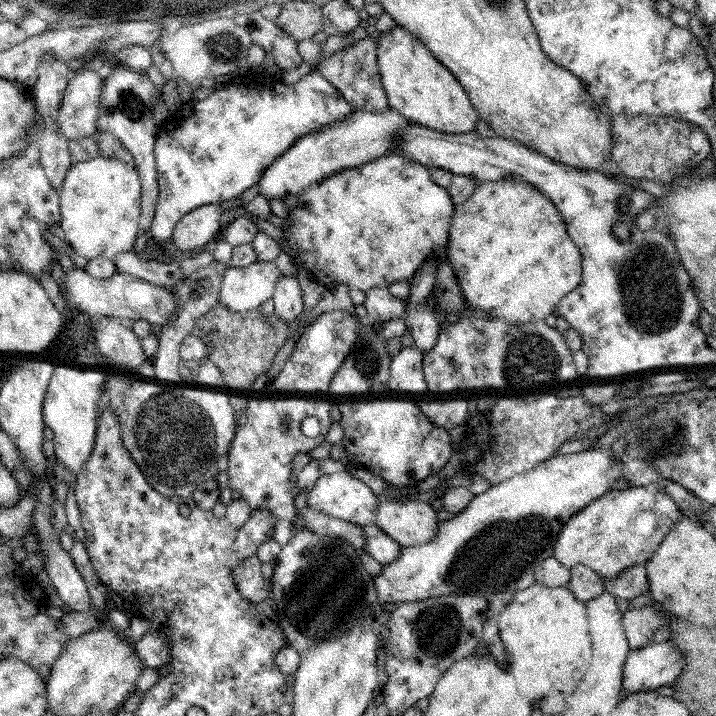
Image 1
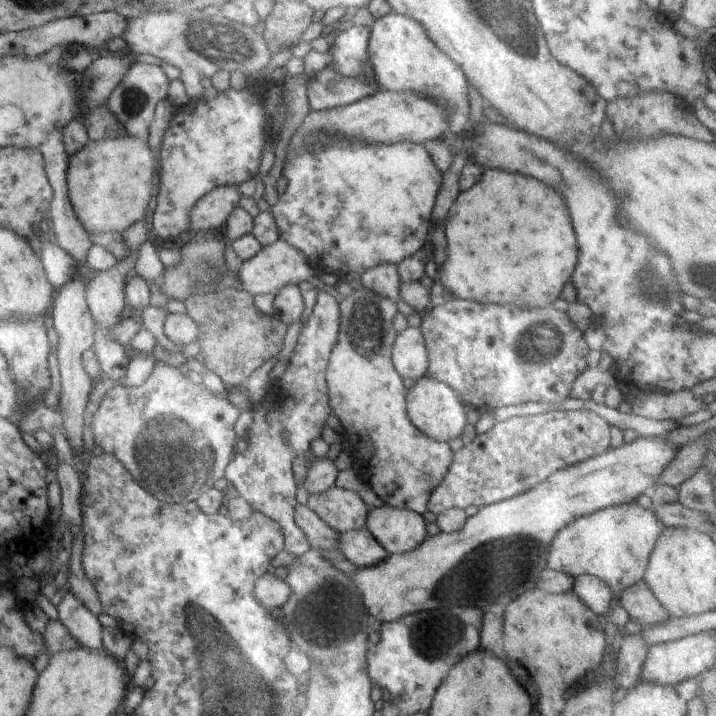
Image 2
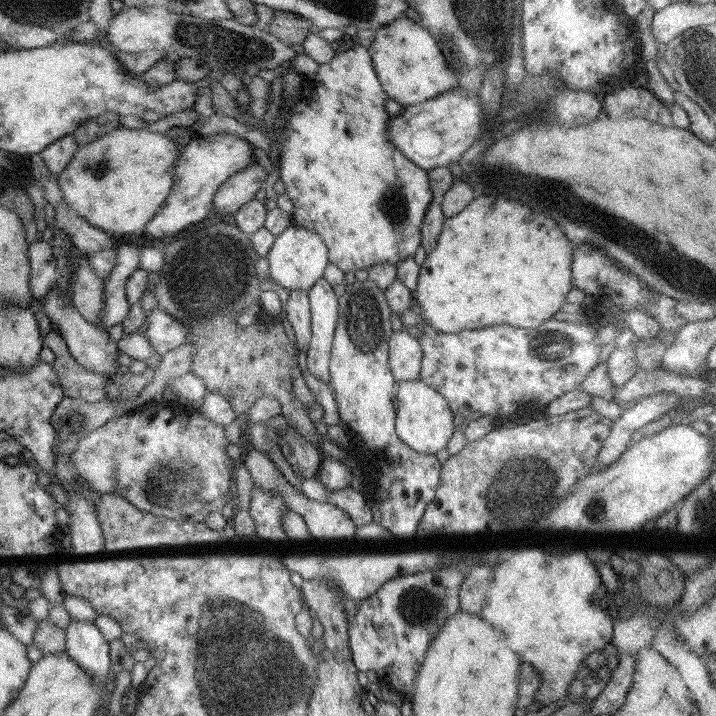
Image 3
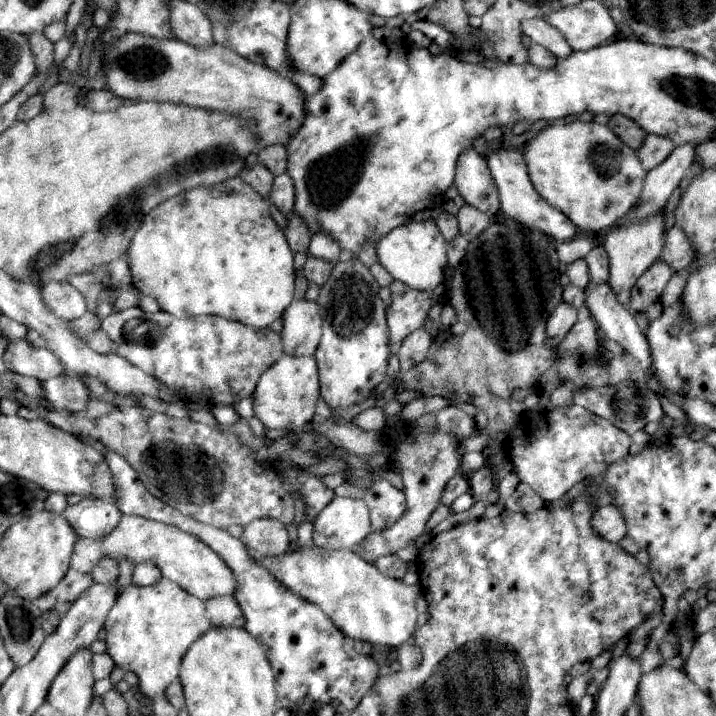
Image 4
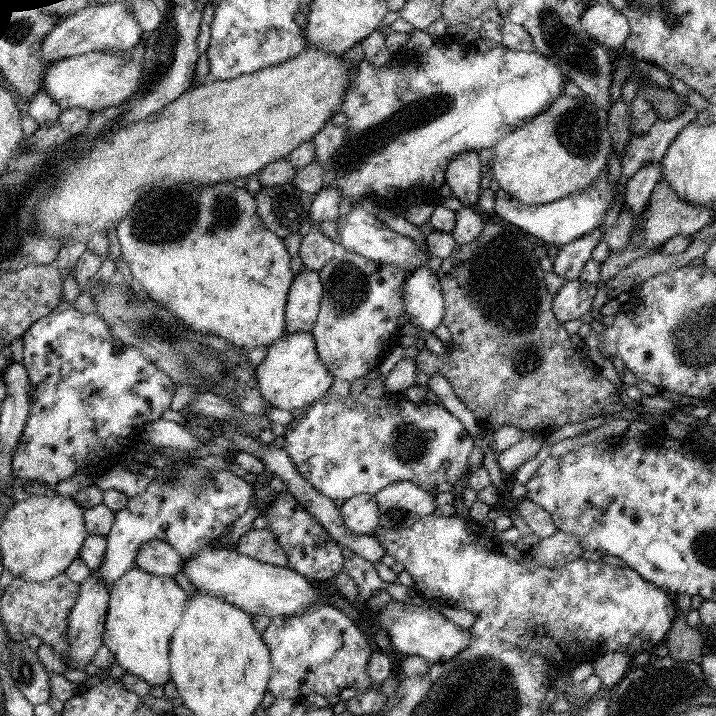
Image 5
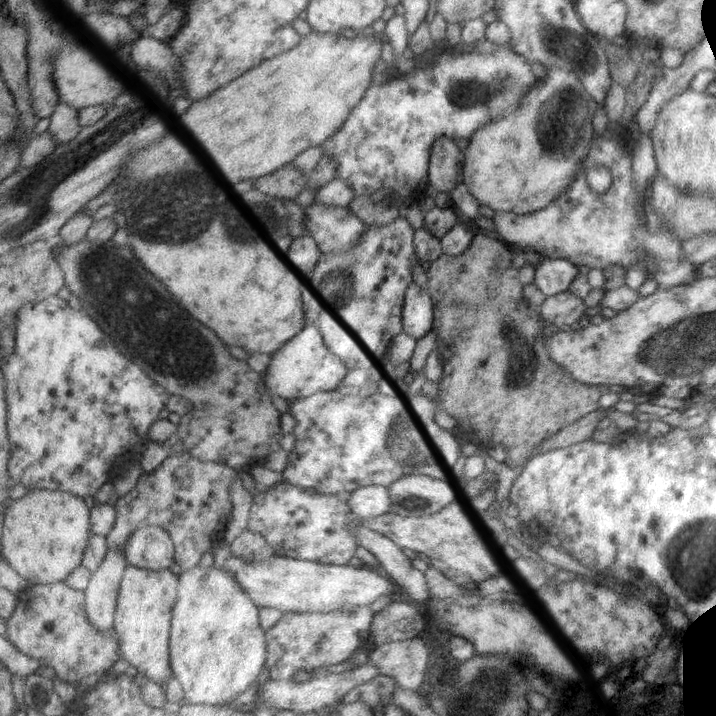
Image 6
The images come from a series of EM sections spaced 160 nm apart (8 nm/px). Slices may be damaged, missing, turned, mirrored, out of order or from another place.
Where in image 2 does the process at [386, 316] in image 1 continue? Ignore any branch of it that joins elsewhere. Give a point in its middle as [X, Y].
[382, 279]

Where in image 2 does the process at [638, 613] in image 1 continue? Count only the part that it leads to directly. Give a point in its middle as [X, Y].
[631, 651]

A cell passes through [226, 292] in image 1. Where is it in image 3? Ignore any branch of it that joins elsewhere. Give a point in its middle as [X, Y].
[299, 256]

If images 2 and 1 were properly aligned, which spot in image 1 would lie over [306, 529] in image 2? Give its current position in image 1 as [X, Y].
[306, 516]

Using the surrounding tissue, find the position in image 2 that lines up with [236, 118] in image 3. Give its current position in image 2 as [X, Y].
[227, 116]

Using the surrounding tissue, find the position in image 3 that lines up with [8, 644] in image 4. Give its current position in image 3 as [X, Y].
[713, 623]

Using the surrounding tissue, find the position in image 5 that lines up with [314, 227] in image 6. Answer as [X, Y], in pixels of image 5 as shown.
[318, 213]

